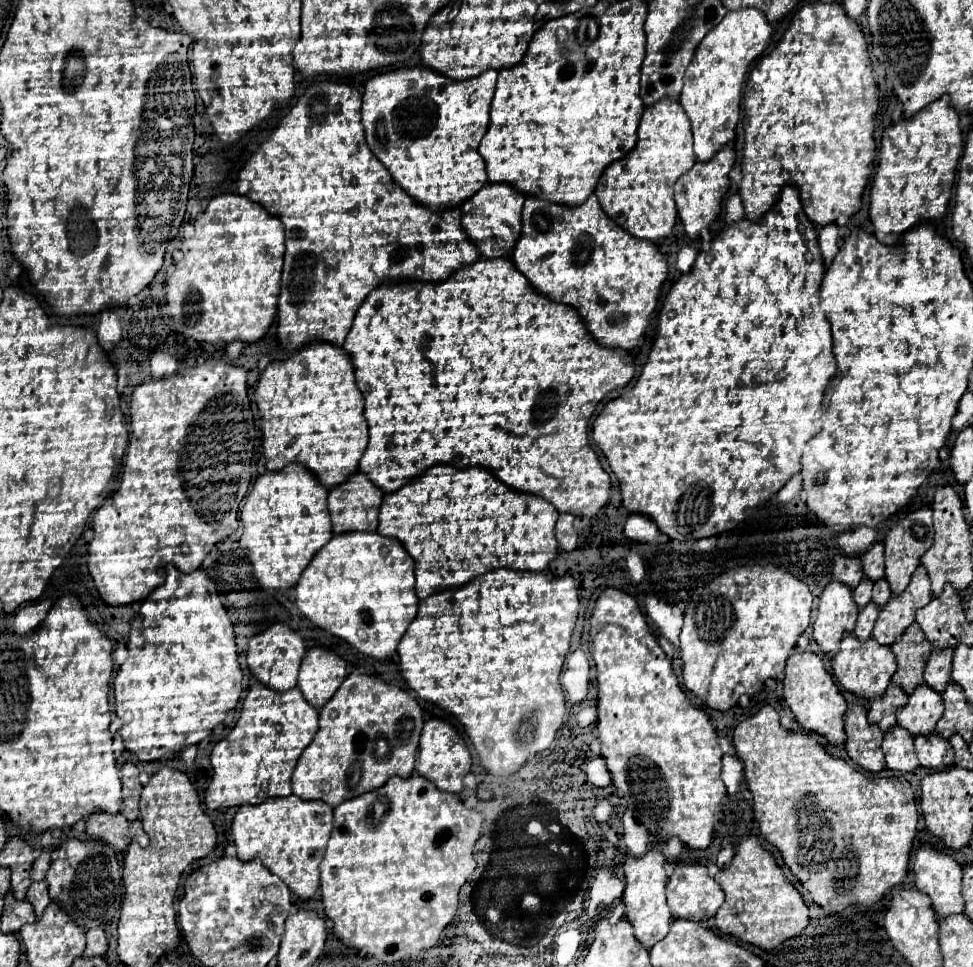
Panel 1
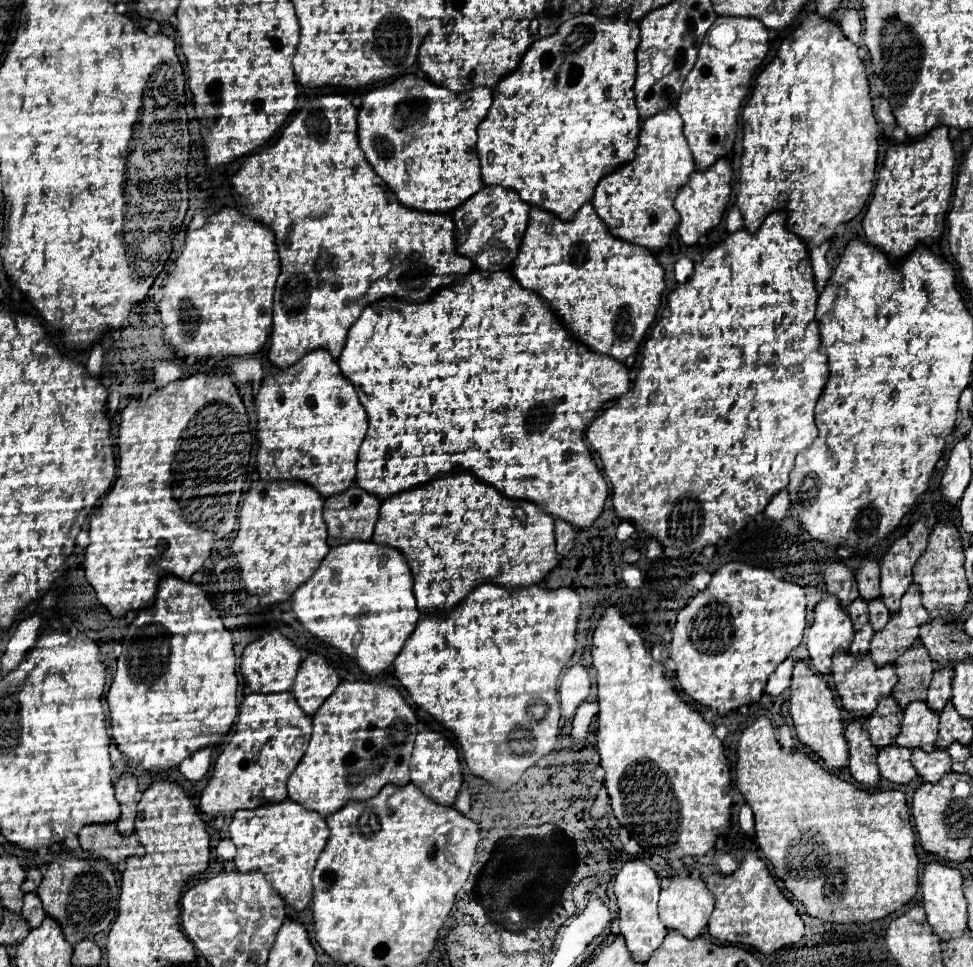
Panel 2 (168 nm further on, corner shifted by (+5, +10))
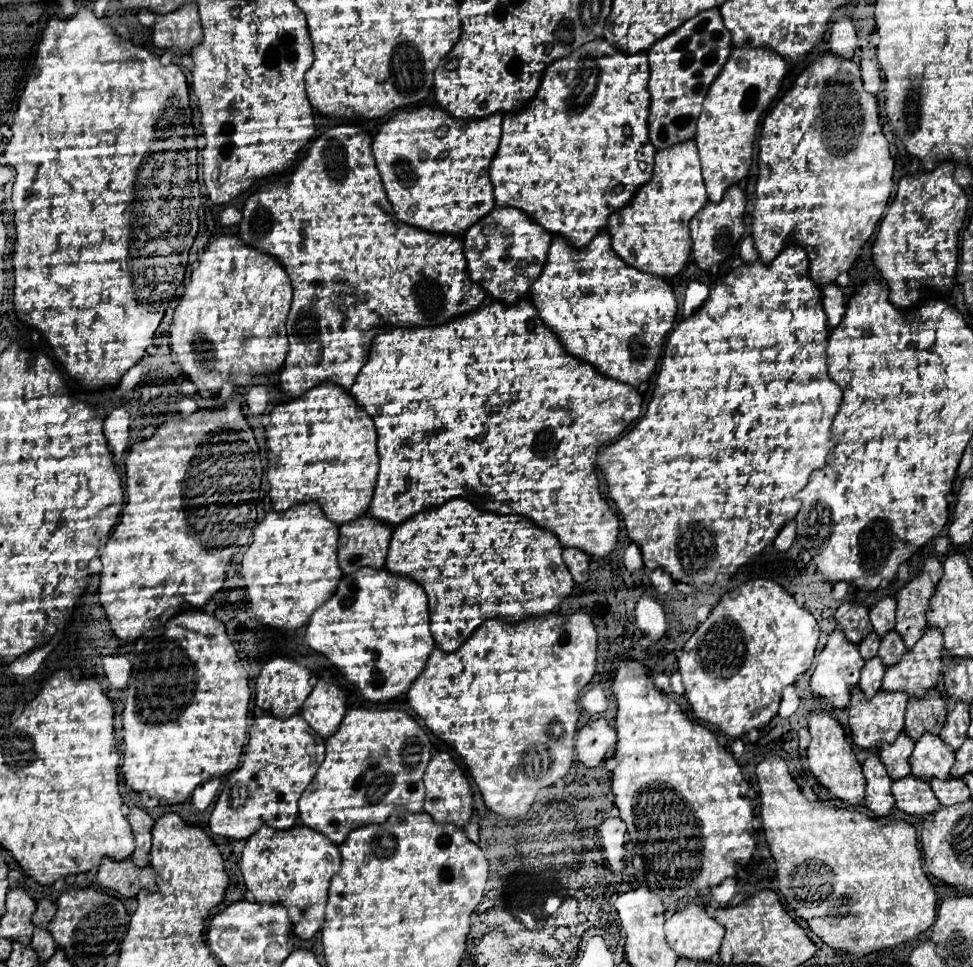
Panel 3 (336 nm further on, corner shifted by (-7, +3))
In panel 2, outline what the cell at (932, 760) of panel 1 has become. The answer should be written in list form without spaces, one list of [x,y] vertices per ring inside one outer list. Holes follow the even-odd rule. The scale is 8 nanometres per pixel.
[[[913,748],[911,764],[917,768],[921,778],[927,782],[939,782],[941,776],[951,770],[949,754],[943,748],[933,748],[931,752],[923,752],[921,748]]]

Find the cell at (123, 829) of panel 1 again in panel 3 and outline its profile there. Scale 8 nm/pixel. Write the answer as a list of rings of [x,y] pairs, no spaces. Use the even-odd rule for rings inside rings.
[[[103,859],[97,871],[97,885],[103,891],[119,893],[119,897],[123,899],[137,897],[141,889],[159,891],[155,883],[155,871],[151,867],[145,867],[145,869],[135,867],[131,859],[127,861]]]

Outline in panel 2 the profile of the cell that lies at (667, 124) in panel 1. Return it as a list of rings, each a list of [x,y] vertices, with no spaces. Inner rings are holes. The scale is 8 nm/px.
[[[675,108],[657,112],[641,124],[635,158],[599,180],[593,194],[595,212],[609,226],[613,236],[657,252],[667,246],[673,228],[679,222],[679,214],[673,208],[673,198],[677,188],[687,184],[693,170],[695,162],[683,136],[683,120],[679,112]]]

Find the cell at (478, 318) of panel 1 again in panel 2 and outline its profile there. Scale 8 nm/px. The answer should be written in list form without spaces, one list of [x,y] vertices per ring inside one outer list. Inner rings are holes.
[[[471,270],[469,274],[455,280],[455,284],[447,288],[439,288],[439,292],[433,292],[429,300],[425,302],[407,302],[399,300],[395,296],[377,300],[363,308],[357,322],[349,328],[345,348],[339,356],[339,368],[343,376],[357,388],[359,402],[367,410],[369,416],[369,430],[359,450],[359,462],[357,462],[357,486],[363,490],[375,494],[379,500],[393,496],[397,492],[415,488],[419,484],[431,482],[433,478],[441,476],[443,472],[457,472],[457,470],[469,470],[479,480],[495,486],[501,494],[507,498],[523,498],[539,504],[547,514],[553,518],[561,518],[573,526],[587,528],[593,524],[593,520],[601,514],[605,498],[609,494],[607,482],[597,468],[591,452],[587,450],[583,442],[583,432],[589,426],[589,422],[595,418],[597,410],[601,410],[605,400],[619,398],[629,392],[629,368],[611,358],[597,352],[591,352],[583,342],[575,340],[571,332],[559,322],[559,316],[553,312],[553,308],[535,292],[525,290],[509,270],[495,272],[491,276],[483,276],[477,270]]]

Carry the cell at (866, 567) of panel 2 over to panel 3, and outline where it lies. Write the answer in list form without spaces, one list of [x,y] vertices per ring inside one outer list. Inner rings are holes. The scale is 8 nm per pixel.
[[[893,597],[879,599],[879,603],[871,609],[869,617],[873,623],[873,631],[879,637],[883,637],[887,631],[893,631],[893,627],[895,627],[895,599]]]

